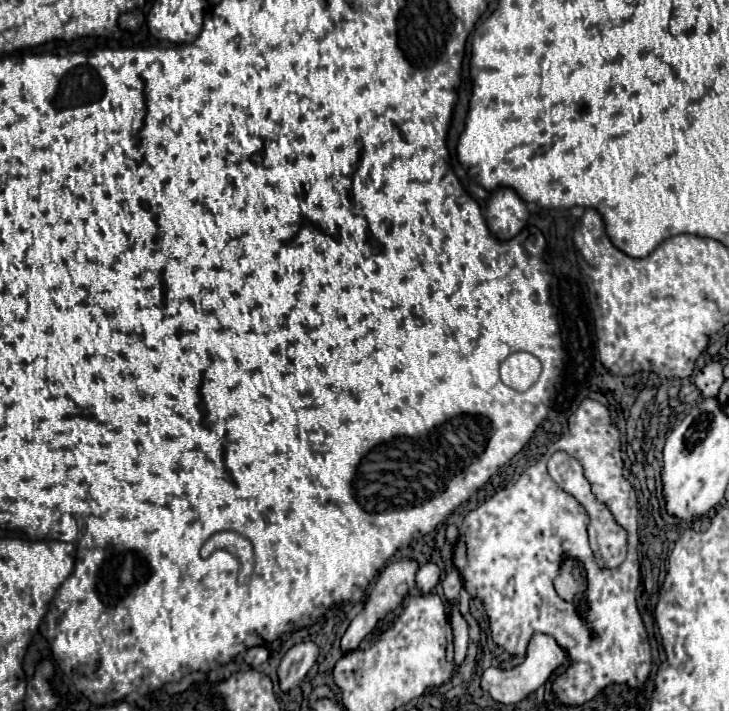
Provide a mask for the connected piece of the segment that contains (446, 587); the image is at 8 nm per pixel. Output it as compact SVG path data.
M456 569L446 573L446 579L442 581L442 589L446 595L446 601L450 603L450 607L454 607L454 599L459 596L460 589L462 589L462 579Z

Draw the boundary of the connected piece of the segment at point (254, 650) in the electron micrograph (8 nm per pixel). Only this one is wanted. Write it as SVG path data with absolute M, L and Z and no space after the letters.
M265 645L252 647L247 650L245 655L245 661L253 668L258 668L270 657L270 652Z

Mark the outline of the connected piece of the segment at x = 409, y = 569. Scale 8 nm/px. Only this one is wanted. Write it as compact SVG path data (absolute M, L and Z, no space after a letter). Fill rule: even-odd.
M408 559L408 561L396 561L396 563L388 565L388 567L380 573L380 577L378 577L378 581L376 581L372 593L368 595L368 601L366 601L364 609L350 621L346 633L344 633L342 639L340 639L340 651L342 651L342 653L356 651L356 649L360 647L360 643L366 639L366 635L374 631L374 627L378 625L378 621L382 621L382 619L386 617L386 613L394 611L394 609L404 601L404 597L414 589L416 571L418 571L418 563L412 561L412 559Z

